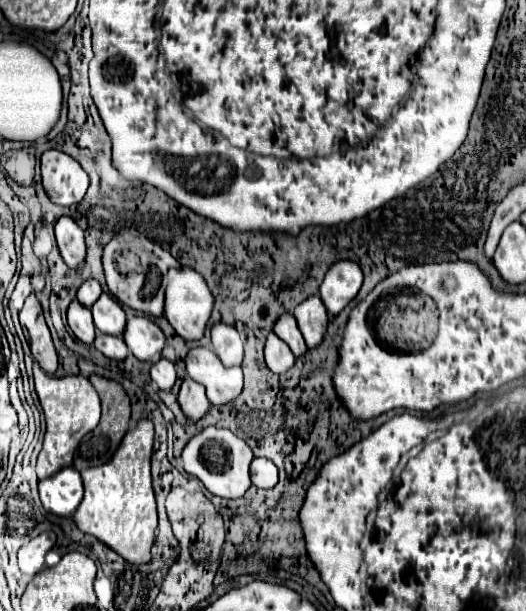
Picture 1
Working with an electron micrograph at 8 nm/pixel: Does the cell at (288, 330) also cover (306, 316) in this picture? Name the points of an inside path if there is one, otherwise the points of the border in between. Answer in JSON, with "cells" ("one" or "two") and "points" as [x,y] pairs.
{"cells":"two","points":[[293,314],[293,316],[296,318],[298,327],[302,332],[304,341],[306,342],[306,345],[309,347],[309,349]]}

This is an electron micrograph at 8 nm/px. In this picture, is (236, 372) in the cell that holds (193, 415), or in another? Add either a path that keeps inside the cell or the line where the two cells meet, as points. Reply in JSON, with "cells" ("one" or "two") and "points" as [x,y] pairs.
{"cells":"two","points":[[184,375],[190,376],[196,383],[201,383],[205,387],[206,395],[213,406]]}

